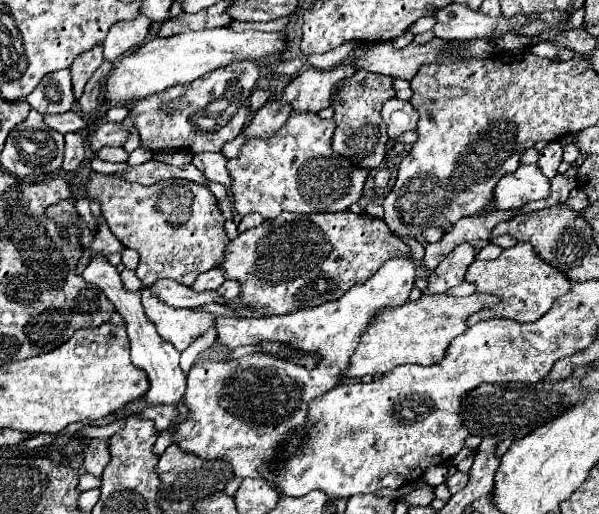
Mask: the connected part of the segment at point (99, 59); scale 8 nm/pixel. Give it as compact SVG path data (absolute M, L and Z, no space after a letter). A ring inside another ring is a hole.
M95 45L89 51L81 53L73 65L69 67L73 73L73 93L75 99L79 99L79 95L83 93L85 83L91 79L91 75L97 71L97 67L103 63L103 45Z

